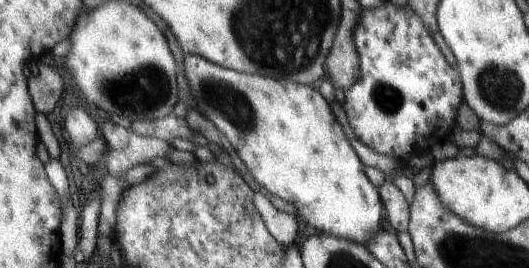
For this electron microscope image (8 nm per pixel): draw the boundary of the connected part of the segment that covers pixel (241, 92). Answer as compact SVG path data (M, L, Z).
M185 55L183 60L183 74L185 74L185 80L187 80L187 84L189 85L191 96L195 99L197 106L195 109L205 116L205 118L213 122L213 126L220 131L220 134L223 133L223 136L231 142L231 146L237 152L237 156L241 158L243 164L245 164L260 186L267 188L271 194L277 194L279 198L293 203L297 208L297 214L301 215L309 226L315 227L323 233L363 244L367 239L371 239L373 234L376 234L377 228L381 224L384 204L381 202L375 186L367 180L367 176L363 172L361 159L357 156L351 144L349 144L345 132L343 132L343 127L339 124L338 120L335 120L335 116L333 116L327 100L319 94L319 90L313 90L311 86L287 82L287 80L275 80L275 86L273 86L273 80L267 78L267 76L261 76L261 74L241 74L237 70L227 70L227 68L221 68L221 66L217 66L213 62L207 62L205 57L197 55Z

